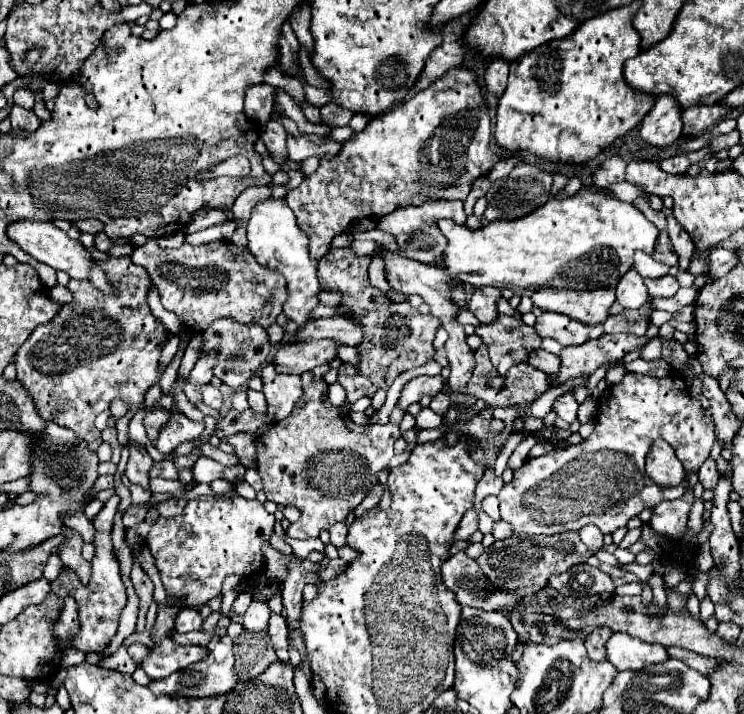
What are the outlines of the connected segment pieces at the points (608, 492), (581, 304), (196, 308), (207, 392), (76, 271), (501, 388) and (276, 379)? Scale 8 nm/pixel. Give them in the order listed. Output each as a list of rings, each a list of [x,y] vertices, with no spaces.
[[[626,373],[618,385],[612,385],[602,393],[596,429],[588,439],[558,453],[528,459],[518,471],[514,471],[514,479],[498,493],[502,521],[510,523],[516,535],[554,535],[566,529],[578,531],[588,523],[594,523],[602,533],[614,533],[618,527],[626,527],[630,517],[638,515],[642,509],[662,503],[664,497],[668,499],[672,495],[686,493],[686,485],[664,491],[644,475],[644,457],[656,439],[664,439],[674,447],[674,451],[680,451],[680,461],[684,463],[686,471],[698,471],[700,465],[710,457],[714,431],[710,431],[700,403],[690,397],[688,385],[678,373],[670,373],[664,379],[642,373]]]
[[[540,287],[530,293],[534,305],[542,311],[554,311],[578,319],[588,325],[604,323],[608,309],[614,303],[614,289],[598,291],[570,291]]]
[[[148,239],[146,245],[134,249],[130,259],[150,273],[164,309],[176,313],[190,331],[206,331],[222,317],[230,317],[242,325],[258,323],[268,329],[276,323],[286,301],[286,279],[280,273],[262,269],[248,247],[236,247],[230,241],[214,241],[198,247],[184,243],[180,249],[164,251],[154,239]]]
[[[208,383],[208,385],[202,387],[202,399],[204,399],[206,405],[210,405],[214,409],[220,409],[222,407],[222,393],[212,383]]]
[[[16,221],[8,229],[10,239],[16,241],[26,253],[30,253],[36,261],[50,265],[56,271],[68,273],[72,279],[88,279],[96,289],[100,289],[106,295],[116,295],[116,287],[112,281],[106,277],[106,273],[100,269],[100,265],[90,257],[90,251],[80,243],[70,239],[62,229],[58,229],[50,221]]]
[[[480,345],[476,349],[476,369],[466,385],[466,391],[470,395],[476,395],[478,399],[482,399],[488,407],[514,407],[514,405],[538,399],[538,395],[542,395],[548,389],[548,383],[550,383],[548,375],[538,371],[530,363],[518,363],[508,371],[508,375],[500,375],[490,363],[486,345]]]
[[[266,363],[260,373],[264,381],[264,395],[268,401],[268,413],[274,421],[284,419],[294,403],[300,399],[303,393],[300,375],[280,374],[276,371],[274,363]]]

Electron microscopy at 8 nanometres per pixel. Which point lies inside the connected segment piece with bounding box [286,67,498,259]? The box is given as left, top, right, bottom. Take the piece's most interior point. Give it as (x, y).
(434, 147)

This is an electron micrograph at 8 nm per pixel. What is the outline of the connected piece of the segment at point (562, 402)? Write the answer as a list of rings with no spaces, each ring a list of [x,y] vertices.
[[[566,393],[566,395],[558,397],[552,405],[552,409],[558,413],[558,417],[568,421],[568,423],[578,419],[578,407],[580,407],[580,403],[576,401],[576,397],[572,393]]]

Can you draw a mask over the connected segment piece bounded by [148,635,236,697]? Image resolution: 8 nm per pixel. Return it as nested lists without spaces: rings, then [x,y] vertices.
[[[212,635],[210,639],[210,655],[204,661],[198,661],[182,671],[176,671],[168,675],[166,679],[154,679],[150,681],[148,689],[154,695],[172,695],[172,697],[218,697],[228,693],[236,685],[234,675],[234,659],[232,659],[232,639],[228,635],[218,637]]]

